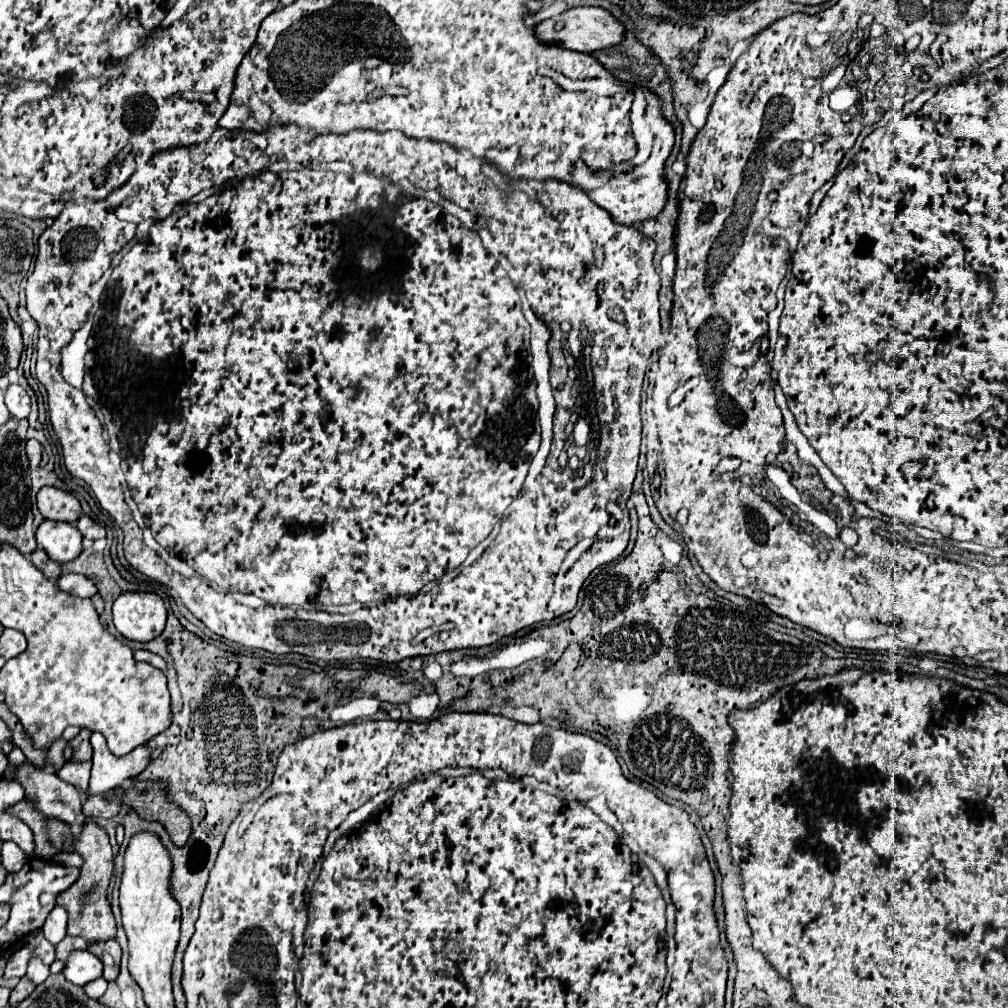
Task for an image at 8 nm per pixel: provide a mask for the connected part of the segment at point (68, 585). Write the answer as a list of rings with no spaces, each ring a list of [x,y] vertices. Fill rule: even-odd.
[[[63,574],[57,580],[57,586],[73,596],[79,596],[79,598],[93,598],[97,594],[95,584],[83,574]]]

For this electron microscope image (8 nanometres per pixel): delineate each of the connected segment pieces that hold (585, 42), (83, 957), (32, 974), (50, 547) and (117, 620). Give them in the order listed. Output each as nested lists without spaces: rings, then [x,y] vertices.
[[[569,8],[559,16],[539,22],[533,30],[543,44],[557,44],[561,48],[575,50],[575,52],[595,52],[595,50],[609,48],[613,44],[619,44],[625,32],[623,26],[603,8]]]
[[[77,950],[69,956],[67,966],[63,970],[65,978],[69,982],[73,982],[75,986],[85,986],[97,978],[101,978],[103,974],[103,964],[101,960],[97,960],[97,956],[93,956],[87,950]]]
[[[31,956],[31,958],[29,958],[29,966],[27,966],[27,976],[29,976],[35,984],[39,984],[39,982],[43,982],[43,980],[49,976],[49,966],[43,964],[41,958]]]
[[[43,520],[37,528],[37,546],[43,548],[51,560],[65,564],[81,554],[81,532],[75,524]]]
[[[123,592],[113,604],[113,624],[129,640],[157,638],[167,620],[163,600],[153,592]]]

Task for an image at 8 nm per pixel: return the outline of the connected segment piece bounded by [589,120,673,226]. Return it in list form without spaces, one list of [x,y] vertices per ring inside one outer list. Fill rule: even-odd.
[[[657,120],[657,126],[649,126],[649,128],[655,128],[651,130],[653,148],[651,148],[649,158],[643,164],[633,166],[631,170],[611,178],[607,184],[603,184],[601,188],[595,188],[593,194],[589,194],[589,198],[593,196],[593,202],[605,208],[617,224],[633,226],[637,220],[643,222],[647,218],[653,218],[663,210],[667,202],[667,184],[663,180],[663,166],[673,148],[673,128],[665,120]]]

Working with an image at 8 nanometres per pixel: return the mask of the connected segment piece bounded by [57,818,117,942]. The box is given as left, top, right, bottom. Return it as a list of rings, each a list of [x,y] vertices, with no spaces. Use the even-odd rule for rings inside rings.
[[[87,818],[85,832],[81,832],[81,840],[75,842],[75,852],[79,852],[85,860],[81,868],[81,876],[69,892],[63,892],[61,898],[57,898],[57,904],[65,904],[65,910],[69,912],[69,928],[67,934],[71,936],[81,936],[87,942],[107,942],[115,938],[117,926],[115,918],[111,912],[111,906],[107,902],[107,886],[113,870],[113,854],[111,854],[111,844],[107,834],[91,820]]]

